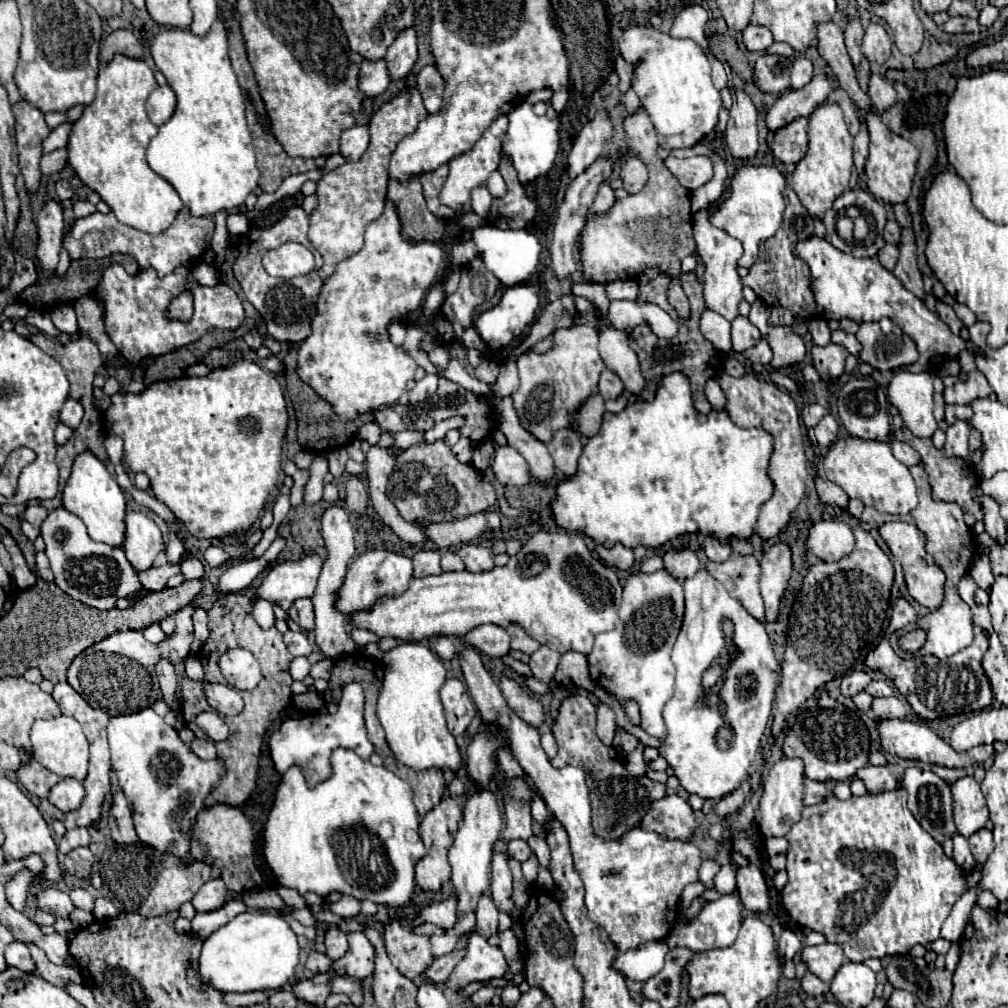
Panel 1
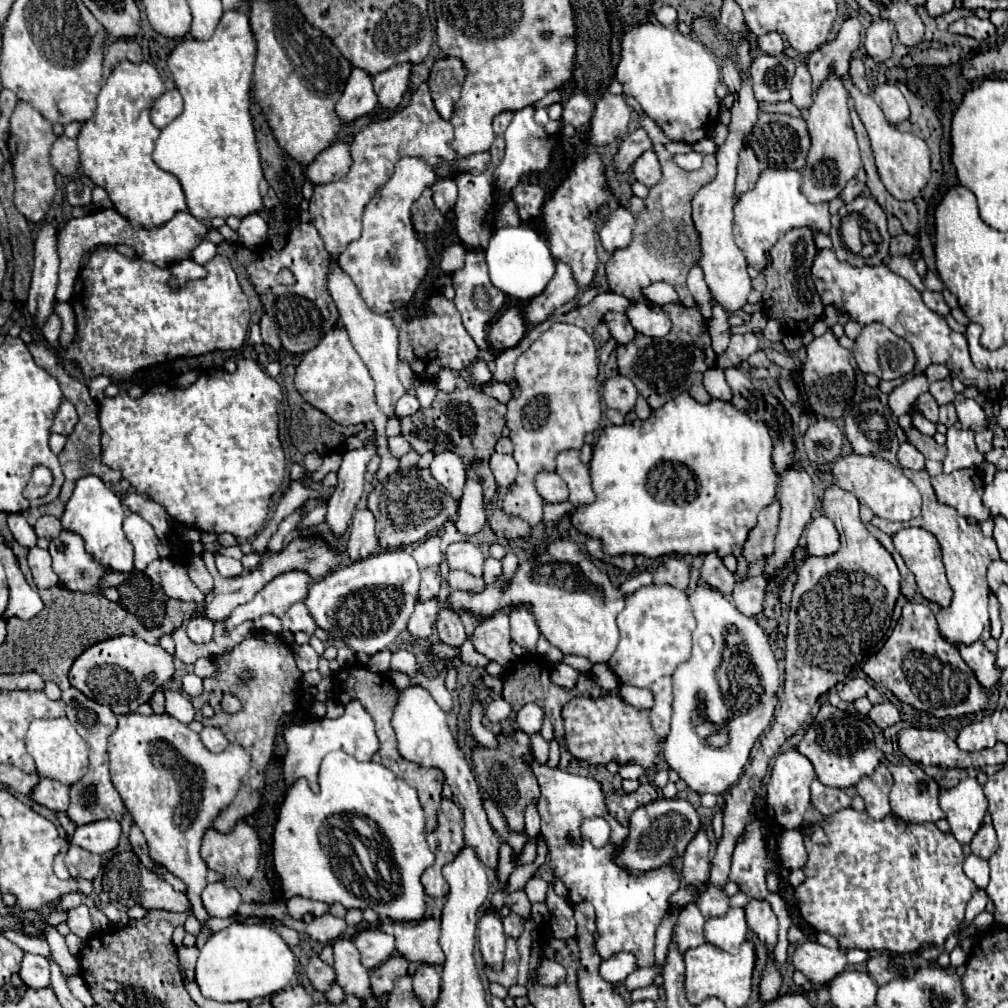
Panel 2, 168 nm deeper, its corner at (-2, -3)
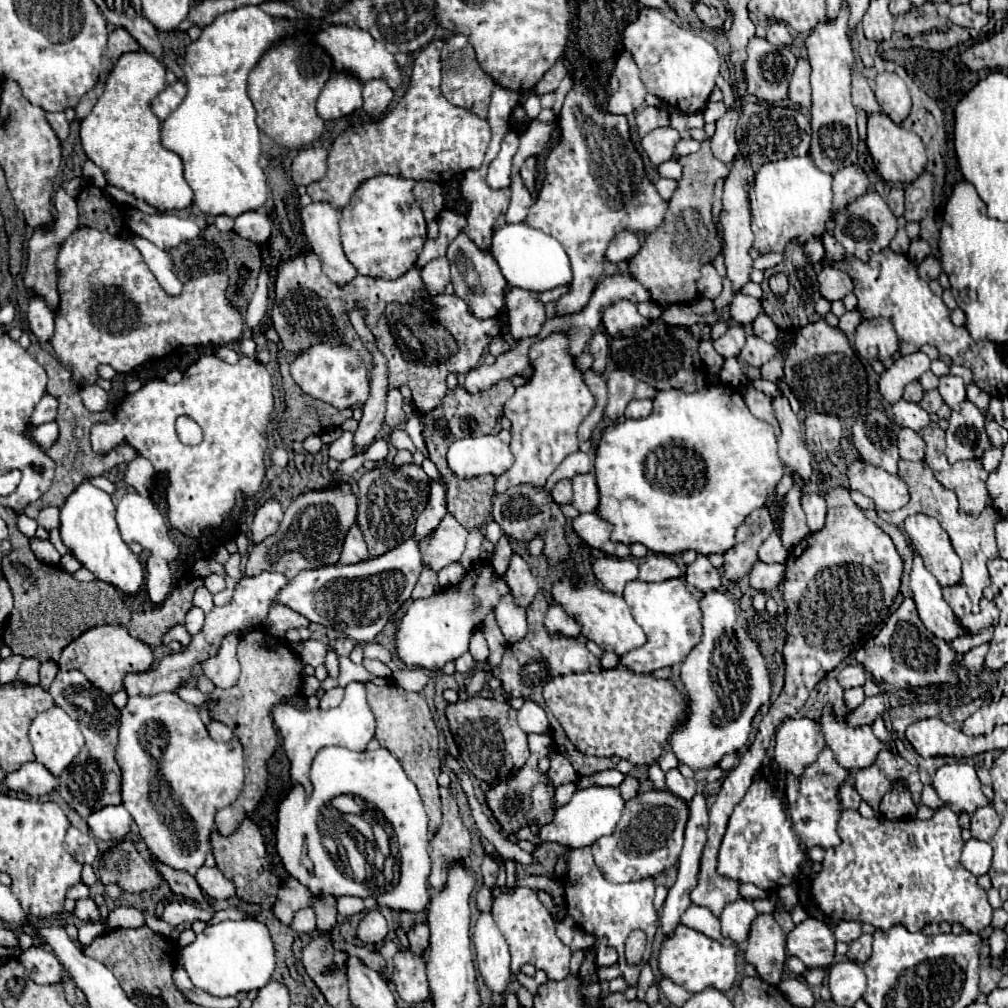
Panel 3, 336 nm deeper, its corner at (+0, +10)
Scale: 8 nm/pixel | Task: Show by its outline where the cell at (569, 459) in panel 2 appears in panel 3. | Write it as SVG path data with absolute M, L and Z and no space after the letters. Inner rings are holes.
M592 473L572 477L572 489L574 489L572 505L580 513L590 513L598 507L598 487L596 487L596 477Z

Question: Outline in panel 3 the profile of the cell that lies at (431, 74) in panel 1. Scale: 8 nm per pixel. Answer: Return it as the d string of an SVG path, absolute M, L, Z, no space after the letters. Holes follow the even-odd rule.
M454 35L450 37L442 51L440 51L440 61L442 61L442 95L456 107L468 109L480 119L486 119L488 103L490 103L490 91L494 89L494 81L478 67L476 55L472 45L464 35Z

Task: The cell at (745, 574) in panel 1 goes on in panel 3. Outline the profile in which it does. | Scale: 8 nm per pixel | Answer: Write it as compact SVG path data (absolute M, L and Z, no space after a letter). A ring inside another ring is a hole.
M758 561L752 567L750 575L748 575L750 587L756 589L756 591L770 591L770 589L774 589L776 585L782 583L784 569L786 569L784 565L766 565L766 563Z

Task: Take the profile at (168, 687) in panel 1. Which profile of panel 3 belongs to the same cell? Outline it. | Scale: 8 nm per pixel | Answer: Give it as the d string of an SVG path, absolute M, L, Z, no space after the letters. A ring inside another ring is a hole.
M182 685L182 687L178 687L176 695L178 695L182 701L190 703L190 705L196 705L196 707L204 707L204 709L206 709L206 695L200 693L194 685Z

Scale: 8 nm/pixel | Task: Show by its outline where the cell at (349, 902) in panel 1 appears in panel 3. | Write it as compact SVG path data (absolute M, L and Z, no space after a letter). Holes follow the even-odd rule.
M340 897L338 899L338 913L340 915L350 917L350 915L356 915L362 911L364 911L364 903L360 897Z

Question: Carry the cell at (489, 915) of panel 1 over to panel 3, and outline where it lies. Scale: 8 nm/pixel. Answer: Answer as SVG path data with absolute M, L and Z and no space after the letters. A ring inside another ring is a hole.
M480 913L474 925L474 947L478 971L488 989L504 993L510 983L510 953L492 913Z

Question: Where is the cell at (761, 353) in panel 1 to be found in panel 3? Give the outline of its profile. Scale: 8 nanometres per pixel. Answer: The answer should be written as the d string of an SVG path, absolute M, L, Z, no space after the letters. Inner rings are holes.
M748 335L746 339L746 345L742 347L740 351L740 357L748 363L748 365L754 365L754 367L760 367L764 365L766 361L770 361L776 353L776 345L774 343L766 343L764 339L756 337L756 335Z

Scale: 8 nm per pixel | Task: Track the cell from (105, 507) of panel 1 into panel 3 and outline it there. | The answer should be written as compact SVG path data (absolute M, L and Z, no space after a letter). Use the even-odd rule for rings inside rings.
M84 479L74 493L66 499L66 503L60 508L60 535L66 547L70 547L72 555L90 569L98 579L112 583L124 593L138 593L144 573L138 557L128 549L128 545L122 541L118 527L116 527L116 507L112 503L112 497L94 487L90 479Z

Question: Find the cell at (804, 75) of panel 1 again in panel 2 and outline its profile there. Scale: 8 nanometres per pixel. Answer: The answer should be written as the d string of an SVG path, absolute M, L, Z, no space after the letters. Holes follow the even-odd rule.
M800 64L796 68L794 80L792 80L792 102L800 108L806 110L812 106L814 100L814 90L812 90L812 78L806 68L806 64Z

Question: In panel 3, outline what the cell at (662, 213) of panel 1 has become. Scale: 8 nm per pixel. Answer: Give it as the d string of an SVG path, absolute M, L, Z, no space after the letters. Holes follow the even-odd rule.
M704 139L702 147L696 153L676 157L676 161L682 165L682 177L678 179L676 191L668 201L664 221L656 231L644 237L640 251L628 259L630 275L650 291L654 303L658 303L660 307L684 301L690 303L690 299L696 299L696 279L700 277L700 267L704 263L710 263L722 251L710 209L714 183L728 175L728 165L720 163L712 155L710 139Z

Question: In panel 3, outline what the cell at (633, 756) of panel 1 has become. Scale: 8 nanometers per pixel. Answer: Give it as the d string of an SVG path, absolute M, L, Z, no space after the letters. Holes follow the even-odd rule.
M610 769L610 771L600 771L592 777L580 777L576 781L578 787L590 787L590 785L602 785L602 787L618 787L624 781L624 773L620 773L618 769Z

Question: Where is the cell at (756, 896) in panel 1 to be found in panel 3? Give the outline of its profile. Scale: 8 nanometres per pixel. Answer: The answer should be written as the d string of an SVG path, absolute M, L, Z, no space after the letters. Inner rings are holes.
M760 913L752 927L746 947L746 961L756 967L758 977L770 985L778 985L786 961L786 937L774 915Z

